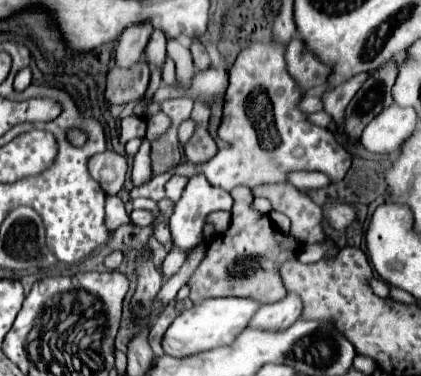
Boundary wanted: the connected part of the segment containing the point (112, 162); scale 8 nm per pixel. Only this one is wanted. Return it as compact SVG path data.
M106 150L100 154L94 154L88 160L88 172L90 176L102 186L106 194L118 194L120 188L124 186L124 178L128 174L128 164L126 158Z

